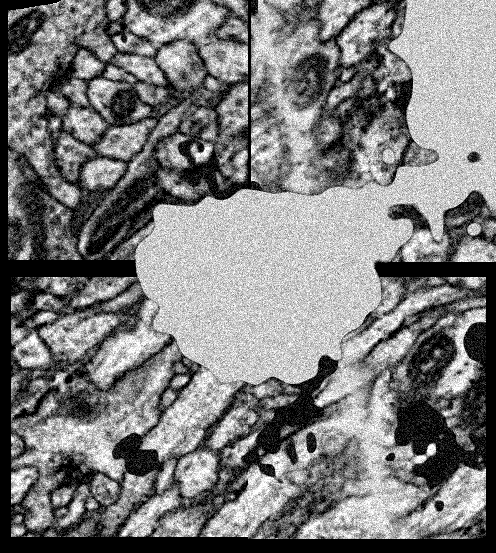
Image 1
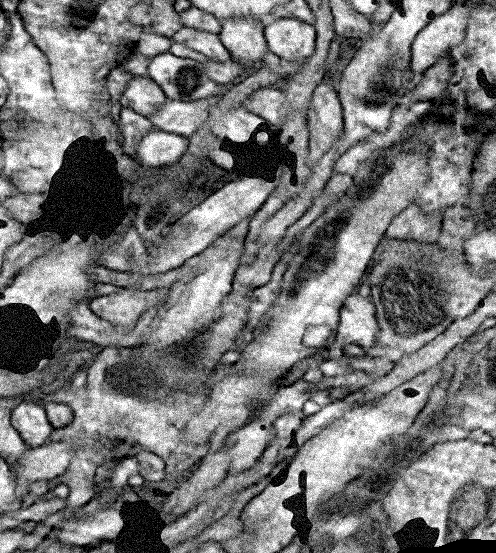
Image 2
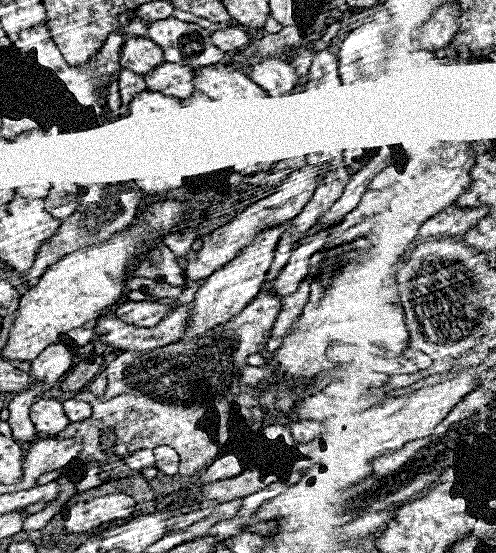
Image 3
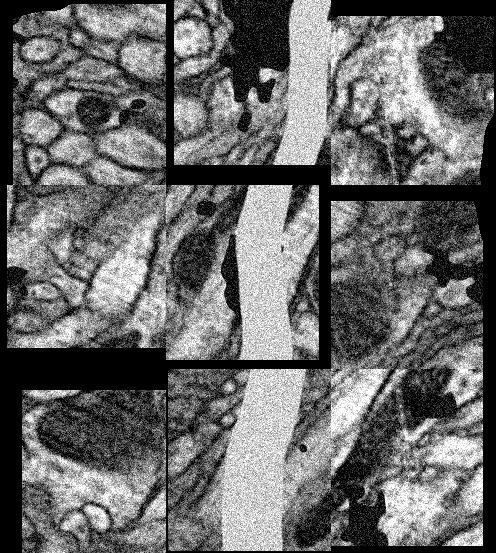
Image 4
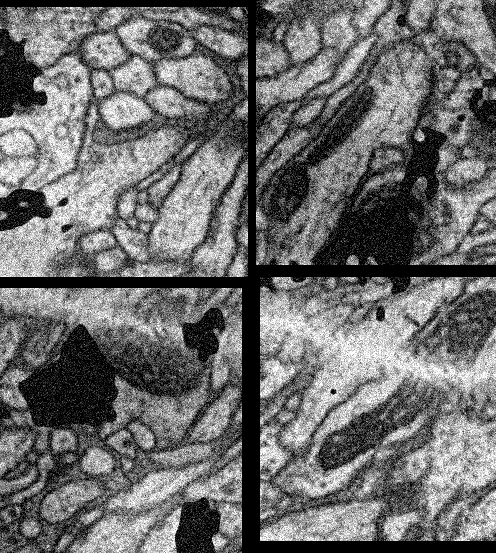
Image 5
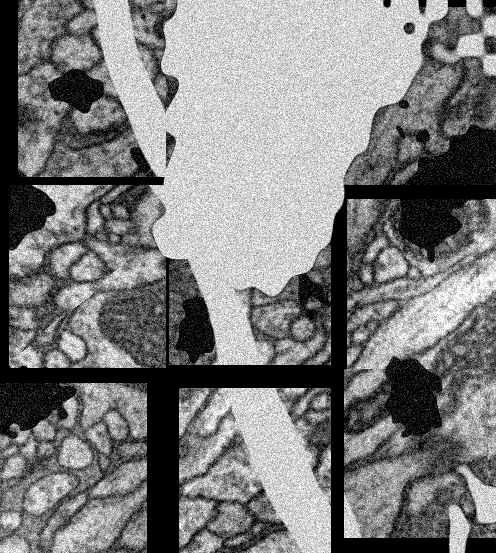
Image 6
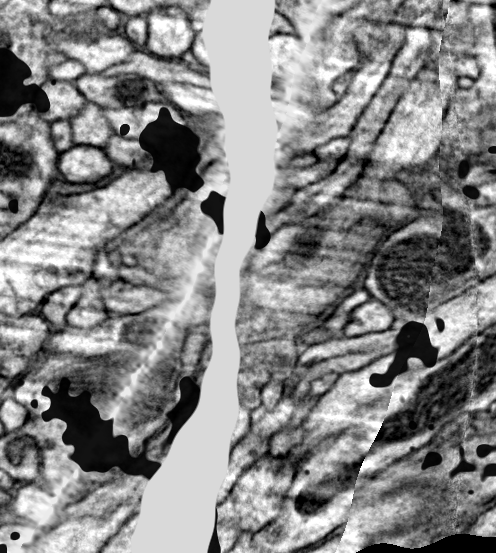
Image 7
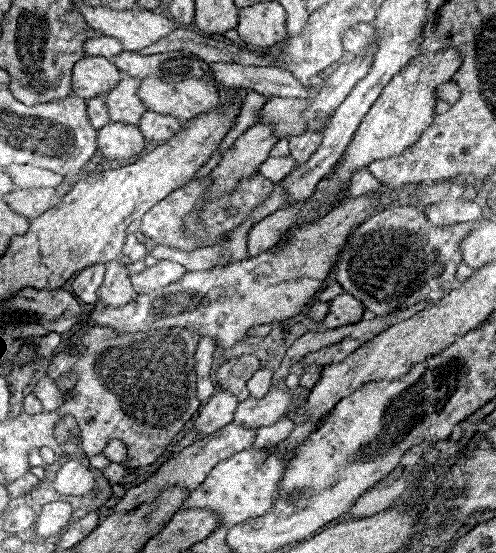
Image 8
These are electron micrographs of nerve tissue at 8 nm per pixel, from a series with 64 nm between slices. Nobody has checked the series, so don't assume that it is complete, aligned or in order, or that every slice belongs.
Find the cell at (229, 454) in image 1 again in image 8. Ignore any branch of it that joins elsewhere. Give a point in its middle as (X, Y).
(260, 384)

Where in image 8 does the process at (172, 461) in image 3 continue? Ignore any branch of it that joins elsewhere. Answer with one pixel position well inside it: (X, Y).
(117, 452)

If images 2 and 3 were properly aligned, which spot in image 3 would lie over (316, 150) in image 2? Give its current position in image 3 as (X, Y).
(350, 168)

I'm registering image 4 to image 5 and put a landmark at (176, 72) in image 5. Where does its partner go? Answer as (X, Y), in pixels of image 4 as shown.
(110, 142)

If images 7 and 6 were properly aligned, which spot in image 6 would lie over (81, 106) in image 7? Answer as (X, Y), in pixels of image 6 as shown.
(96, 57)

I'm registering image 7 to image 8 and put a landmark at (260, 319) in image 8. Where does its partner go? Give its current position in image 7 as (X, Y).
(273, 324)

